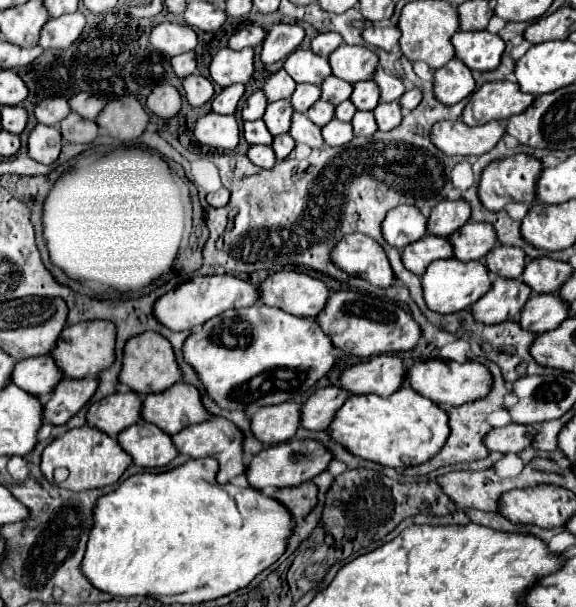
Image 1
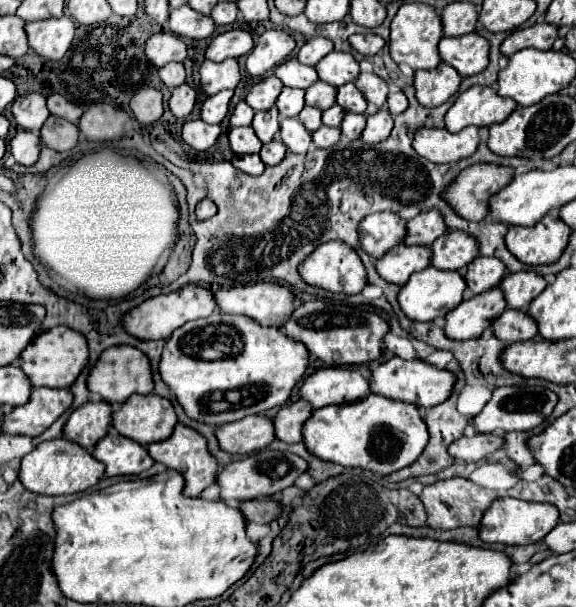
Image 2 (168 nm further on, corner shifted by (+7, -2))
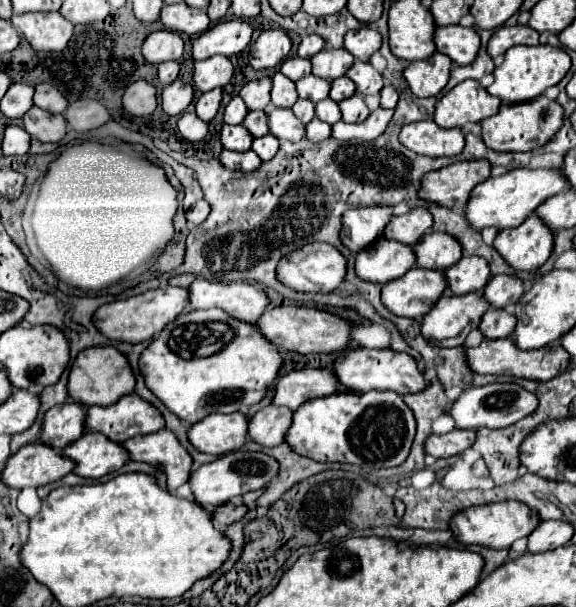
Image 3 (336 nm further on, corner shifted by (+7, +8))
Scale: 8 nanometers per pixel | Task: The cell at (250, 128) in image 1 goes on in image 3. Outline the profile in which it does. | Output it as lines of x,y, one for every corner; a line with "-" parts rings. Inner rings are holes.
225,124
221,130
221,142
223,142
223,148
227,148
227,150
245,152
253,144
253,136
249,134
249,130
243,124
237,124
237,126

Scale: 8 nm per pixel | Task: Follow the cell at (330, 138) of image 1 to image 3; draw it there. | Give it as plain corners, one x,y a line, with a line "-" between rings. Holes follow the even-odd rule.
313,118
309,124
307,124
307,132
305,136
311,140
311,142
321,142
325,138
331,136
331,124
319,120
319,118

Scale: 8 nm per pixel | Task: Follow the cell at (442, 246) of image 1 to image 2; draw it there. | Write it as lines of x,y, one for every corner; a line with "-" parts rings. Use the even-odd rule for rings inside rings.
397,244
375,262
375,268
385,282
403,286
413,272
427,268
429,262
431,262
429,248

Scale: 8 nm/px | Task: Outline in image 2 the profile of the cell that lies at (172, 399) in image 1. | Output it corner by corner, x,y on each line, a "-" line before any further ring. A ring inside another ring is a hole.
157,394
131,396
111,414
111,426
141,446
167,440
175,424
177,418
171,402

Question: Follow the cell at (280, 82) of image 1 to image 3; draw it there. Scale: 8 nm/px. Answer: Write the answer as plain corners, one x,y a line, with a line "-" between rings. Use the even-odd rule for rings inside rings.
263,76
259,80
245,84
239,96
245,100
249,110
265,110
265,106
271,102
271,88
273,88
271,76

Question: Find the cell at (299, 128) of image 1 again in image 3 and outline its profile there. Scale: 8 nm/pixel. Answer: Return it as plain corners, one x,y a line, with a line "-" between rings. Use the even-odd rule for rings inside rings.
273,108
269,112
269,128
273,136
291,142
299,142
305,136
305,124
287,108

